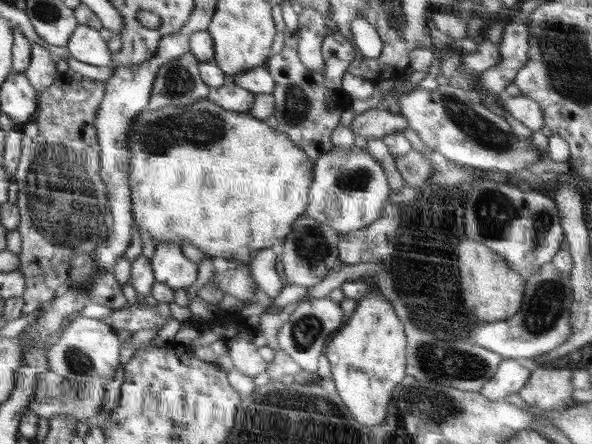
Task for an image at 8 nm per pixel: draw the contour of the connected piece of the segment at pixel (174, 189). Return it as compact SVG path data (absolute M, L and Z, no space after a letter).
M207 97L184 107L163 107L162 109L145 109L131 123L129 130L130 161L130 199L132 199L132 227L138 227L140 239L150 239L154 245L158 243L172 243L176 247L182 247L183 243L191 243L206 258L224 257L238 263L248 264L252 256L258 250L272 248L280 239L285 240L292 232L293 223L306 212L308 206L308 190L312 184L312 163L306 152L295 145L293 141L282 131L268 126L264 120L256 119L250 113L228 111L218 104L212 103Z

